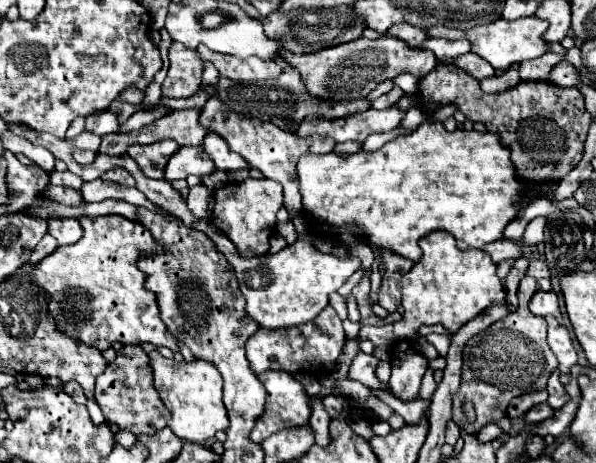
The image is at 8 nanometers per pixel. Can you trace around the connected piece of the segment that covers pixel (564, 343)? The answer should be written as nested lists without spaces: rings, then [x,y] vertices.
[[[547,317],[547,325],[549,325],[549,347],[551,351],[555,353],[555,357],[559,359],[559,373],[561,373],[561,383],[567,383],[571,377],[569,377],[569,369],[571,365],[577,363],[577,351],[571,343],[571,337],[569,337],[569,331],[557,323],[555,317]]]

